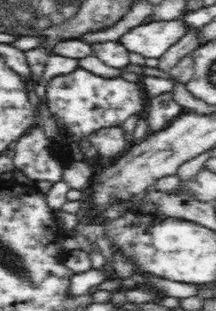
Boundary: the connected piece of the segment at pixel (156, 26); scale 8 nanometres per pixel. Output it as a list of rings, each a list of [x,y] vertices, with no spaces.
[[[147,20],[133,27],[118,40],[130,52],[145,58],[160,59],[187,28],[178,20]]]

